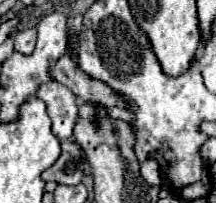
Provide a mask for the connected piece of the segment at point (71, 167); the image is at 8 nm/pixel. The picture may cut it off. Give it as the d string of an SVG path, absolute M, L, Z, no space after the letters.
M68 139L62 143L62 153L52 167L42 173L44 181L56 181L60 185L78 185L84 177L82 149L76 141Z

